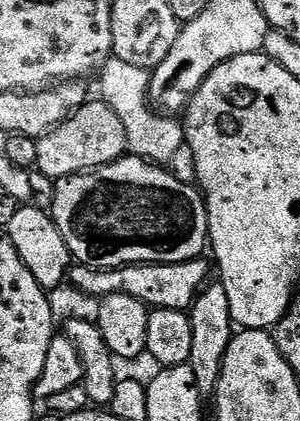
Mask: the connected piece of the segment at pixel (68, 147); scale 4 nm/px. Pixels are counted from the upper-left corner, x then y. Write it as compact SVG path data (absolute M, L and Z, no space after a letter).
M90 100L80 106L63 124L59 124L50 134L37 139L36 169L49 178L60 180L72 174L83 174L86 170L98 170L116 162L126 153L125 129L119 116L111 112L106 102Z

